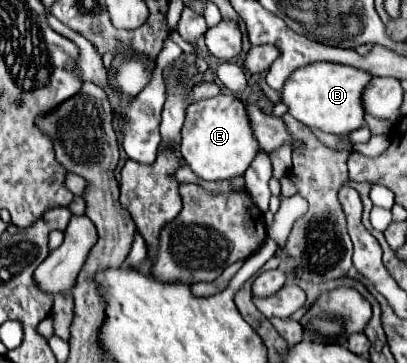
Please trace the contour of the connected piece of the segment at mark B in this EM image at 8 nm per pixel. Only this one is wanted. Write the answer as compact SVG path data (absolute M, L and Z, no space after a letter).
M317 61L313 65L307 65L305 69L297 69L297 73L289 77L289 81L281 89L281 101L289 107L289 113L307 127L317 127L325 133L335 135L349 135L365 123L361 93L369 81L371 73L365 73L363 69L341 63Z

